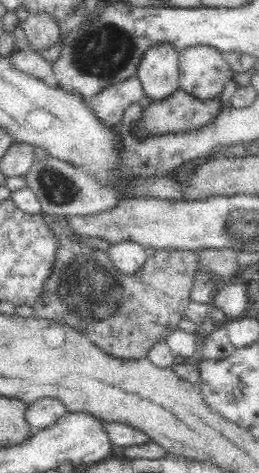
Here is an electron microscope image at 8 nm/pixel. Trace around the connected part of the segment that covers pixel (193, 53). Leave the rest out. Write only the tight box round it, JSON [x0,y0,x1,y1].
[178,45,233,99]

